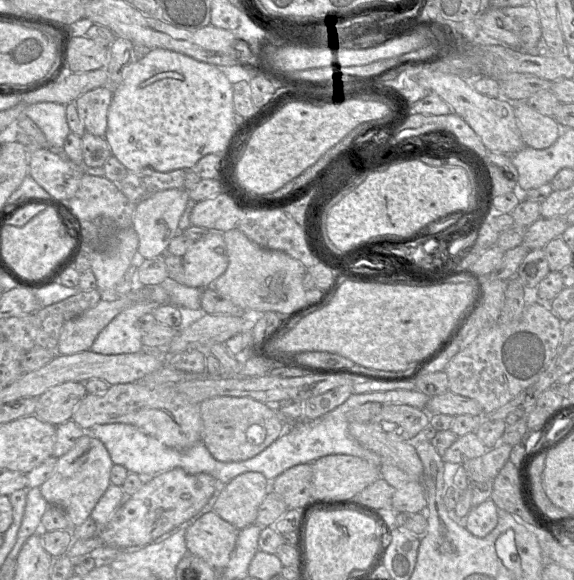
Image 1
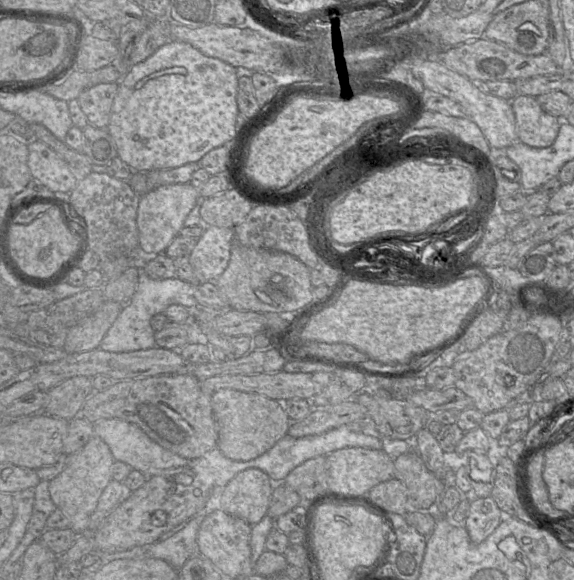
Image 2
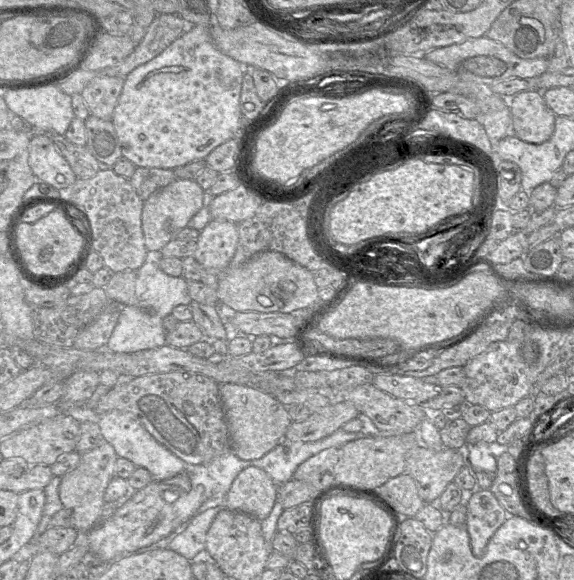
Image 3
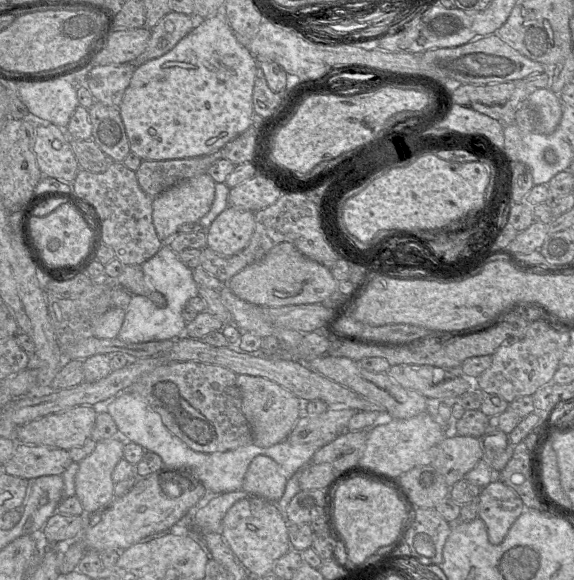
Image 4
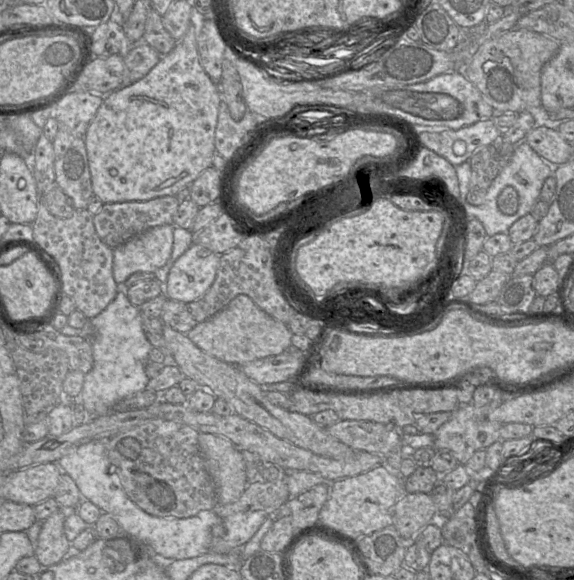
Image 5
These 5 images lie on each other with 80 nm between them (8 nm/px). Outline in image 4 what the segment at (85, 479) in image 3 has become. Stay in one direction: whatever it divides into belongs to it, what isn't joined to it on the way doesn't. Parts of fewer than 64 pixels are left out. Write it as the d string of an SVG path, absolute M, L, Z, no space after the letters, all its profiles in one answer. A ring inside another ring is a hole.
M108 438L96 444L94 450L78 466L74 478L74 492L85 515L90 515L114 497L112 472L123 458L124 440Z

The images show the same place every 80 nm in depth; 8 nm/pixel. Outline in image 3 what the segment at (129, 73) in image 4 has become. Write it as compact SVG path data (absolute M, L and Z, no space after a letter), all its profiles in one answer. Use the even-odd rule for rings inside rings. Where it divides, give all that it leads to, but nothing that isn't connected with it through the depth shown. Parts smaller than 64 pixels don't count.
M96 77L83 89L81 95L90 115L111 120L125 77Z

